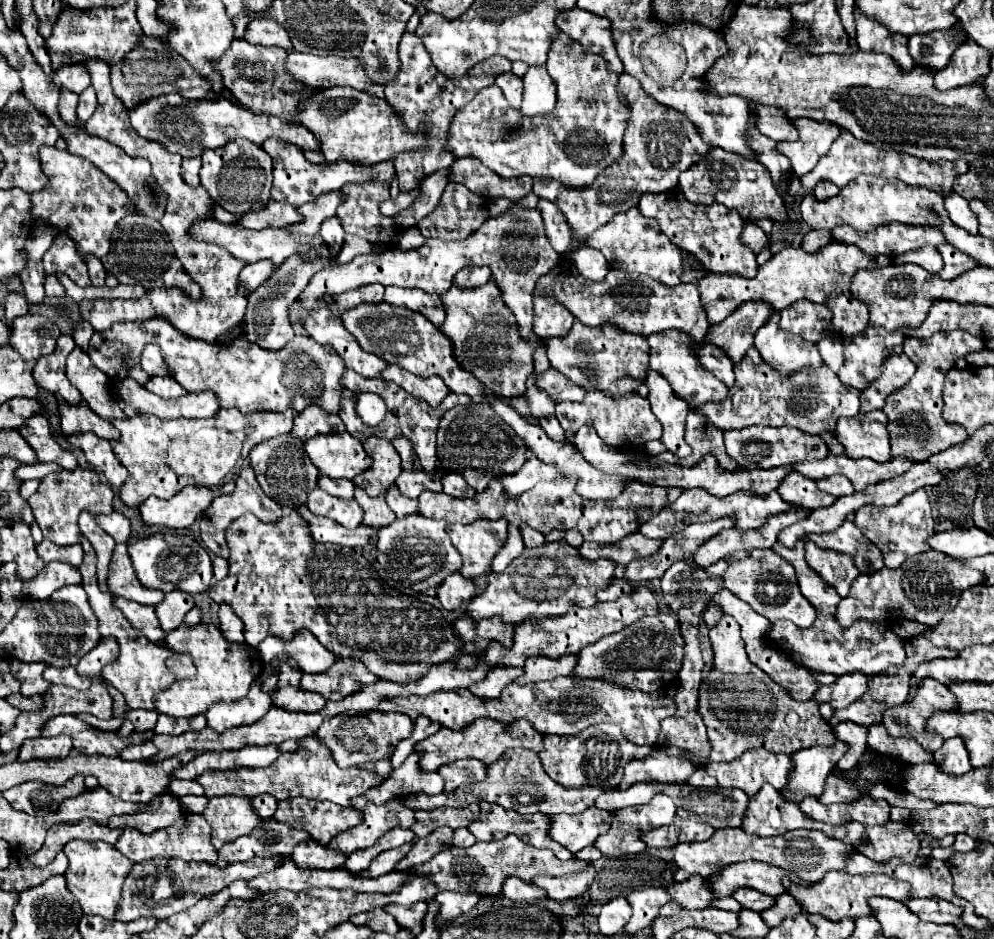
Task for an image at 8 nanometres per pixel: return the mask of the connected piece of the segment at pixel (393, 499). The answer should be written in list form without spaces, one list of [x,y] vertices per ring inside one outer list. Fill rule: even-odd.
[[[394,485],[386,493],[386,503],[396,513],[398,519],[404,519],[404,517],[416,513],[416,499],[410,499],[410,497],[402,495]]]

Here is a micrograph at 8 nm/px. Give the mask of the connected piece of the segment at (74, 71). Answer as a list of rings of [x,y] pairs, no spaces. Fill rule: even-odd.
[[[84,63],[72,65],[72,67],[62,67],[60,71],[54,73],[54,83],[68,87],[74,93],[82,93],[90,85],[90,75],[84,67]]]

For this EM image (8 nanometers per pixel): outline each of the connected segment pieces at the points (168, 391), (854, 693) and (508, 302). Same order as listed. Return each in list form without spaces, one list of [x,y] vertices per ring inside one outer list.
[[[154,375],[154,377],[150,377],[146,381],[144,387],[150,393],[160,395],[164,399],[176,399],[176,397],[182,397],[186,393],[184,387],[180,387],[180,383],[176,383],[172,377],[158,377],[158,375]]]
[[[852,671],[834,681],[834,685],[818,687],[814,699],[818,703],[830,703],[834,709],[844,709],[862,697],[868,689],[868,677],[864,673]]]
[[[510,205],[506,213],[498,217],[488,217],[478,231],[474,231],[468,239],[456,241],[456,243],[444,243],[440,239],[426,239],[422,247],[414,251],[398,251],[388,249],[384,253],[370,253],[370,255],[358,255],[346,265],[334,263],[332,267],[326,267],[318,271],[304,293],[300,295],[300,305],[304,311],[310,311],[316,307],[318,299],[324,293],[340,295],[344,291],[350,291],[354,287],[362,287],[368,283],[380,283],[380,285],[398,285],[398,287],[410,287],[410,289],[422,289],[426,293],[442,295],[452,287],[454,275],[466,267],[466,265],[486,265],[492,271],[494,281],[498,283],[498,289],[502,293],[504,305],[514,313],[518,323],[518,333],[522,339],[528,339],[536,343],[534,351],[534,375],[540,371],[550,369],[548,357],[546,357],[546,341],[536,337],[532,333],[532,295],[538,277],[548,273],[556,263],[560,263],[560,253],[552,249],[548,243],[548,237],[544,233],[544,221],[540,215],[540,209],[528,209],[522,205]]]

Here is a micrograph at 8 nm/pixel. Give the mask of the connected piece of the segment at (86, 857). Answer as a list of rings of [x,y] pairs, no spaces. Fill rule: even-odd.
[[[68,841],[64,845],[64,853],[70,859],[66,869],[68,889],[76,895],[86,915],[100,915],[104,919],[112,919],[116,905],[120,901],[120,887],[124,883],[124,875],[132,869],[132,861],[120,855],[112,845],[102,841]]]

